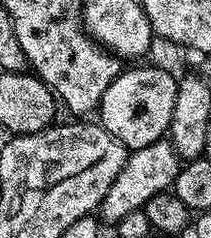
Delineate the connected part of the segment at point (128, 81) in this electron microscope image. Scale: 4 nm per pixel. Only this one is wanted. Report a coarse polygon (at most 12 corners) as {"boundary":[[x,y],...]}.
{"boundary":[[127,67],[104,90],[100,123],[128,150],[169,133],[178,80]]}

